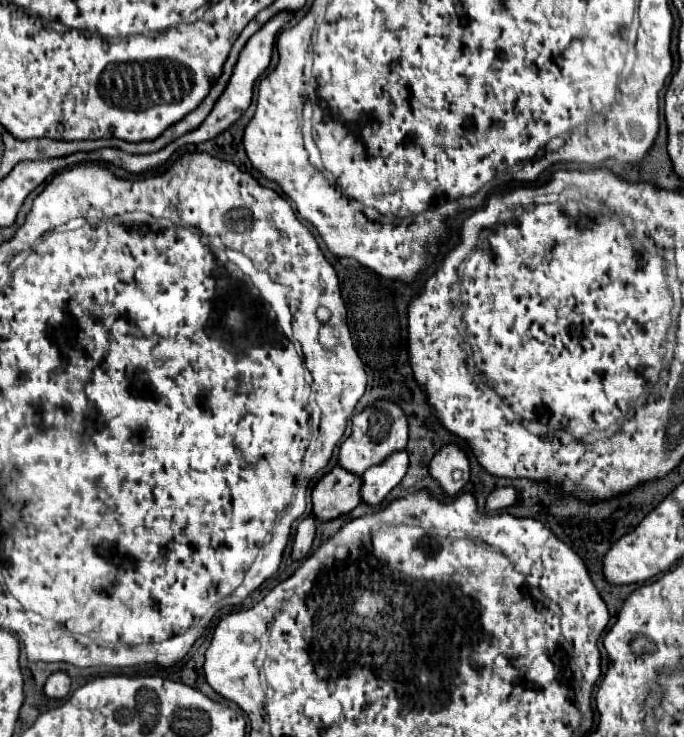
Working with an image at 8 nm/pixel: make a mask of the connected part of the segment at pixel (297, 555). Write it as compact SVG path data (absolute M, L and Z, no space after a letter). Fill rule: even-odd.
M311 514L307 516L299 528L297 528L297 534L295 534L295 544L293 544L293 558L295 560L301 560L305 558L305 554L309 552L311 548L311 542L315 538L315 530L317 530L317 518Z

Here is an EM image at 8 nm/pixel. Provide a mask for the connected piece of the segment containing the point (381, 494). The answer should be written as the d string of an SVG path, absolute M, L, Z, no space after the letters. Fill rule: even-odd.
M393 452L383 464L375 464L363 474L363 502L379 504L405 476L409 468L409 456L405 452Z

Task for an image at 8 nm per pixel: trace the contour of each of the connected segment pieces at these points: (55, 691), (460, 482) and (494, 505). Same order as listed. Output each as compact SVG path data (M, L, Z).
M55 672L45 684L45 694L49 698L63 698L71 688L71 678L67 672Z
M445 444L431 460L429 474L441 482L449 496L457 496L461 488L469 482L471 466L469 456L459 444Z
M497 488L495 492L489 494L487 498L487 510L499 510L499 508L507 508L511 504L515 504L519 498L519 492L517 488L511 488L511 490L505 490L505 488Z

